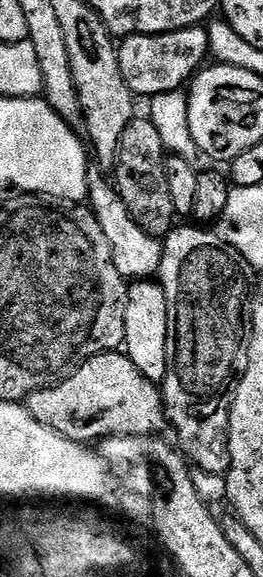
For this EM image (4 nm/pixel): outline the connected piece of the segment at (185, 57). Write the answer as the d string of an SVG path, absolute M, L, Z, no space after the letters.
M200 25L166 34L133 34L118 45L117 55L119 72L123 72L127 88L131 88L133 95L142 94L142 99L148 100L163 92L182 89L206 65L205 58L210 57L209 31Z

